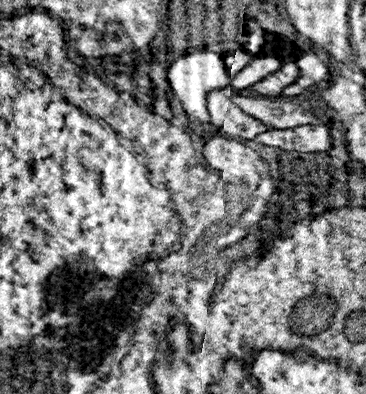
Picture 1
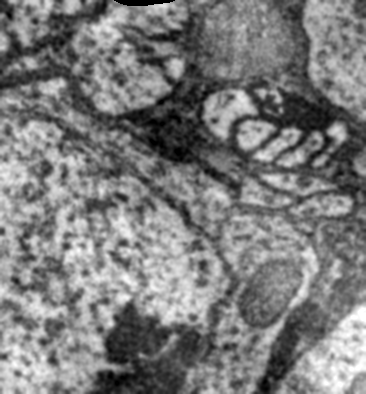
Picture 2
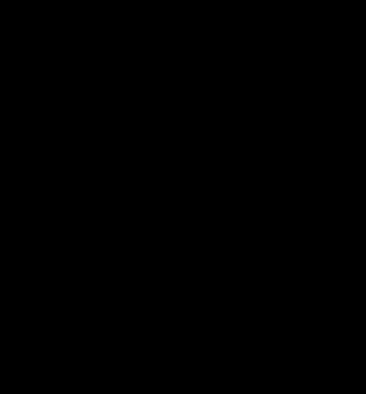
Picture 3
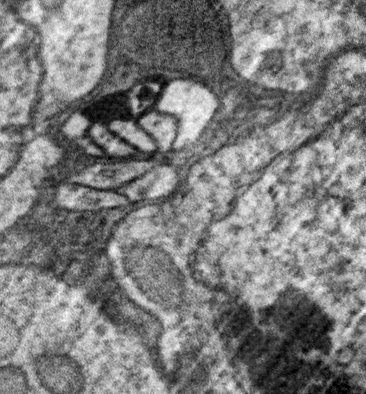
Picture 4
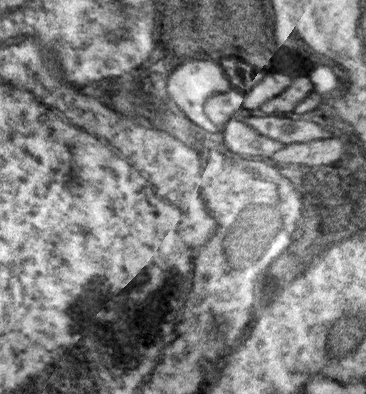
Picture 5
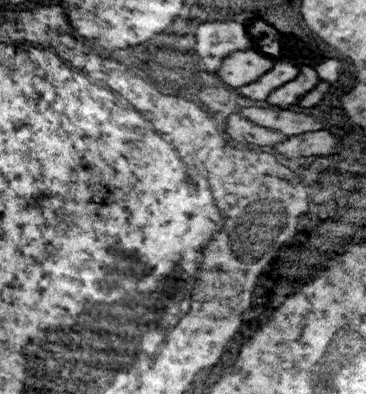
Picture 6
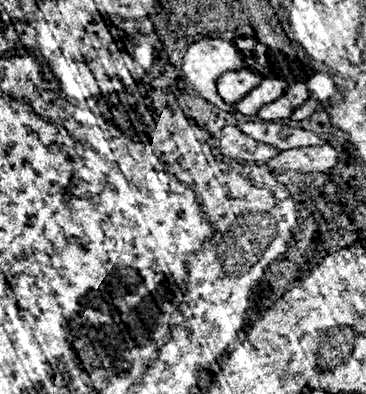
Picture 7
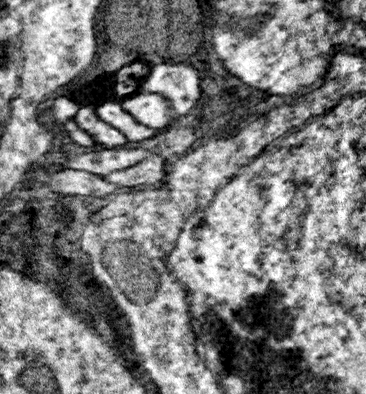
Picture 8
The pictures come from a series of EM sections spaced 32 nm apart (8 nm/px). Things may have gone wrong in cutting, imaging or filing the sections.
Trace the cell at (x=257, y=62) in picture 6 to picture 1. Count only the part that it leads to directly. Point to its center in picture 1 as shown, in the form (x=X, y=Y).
(x=221, y=104)

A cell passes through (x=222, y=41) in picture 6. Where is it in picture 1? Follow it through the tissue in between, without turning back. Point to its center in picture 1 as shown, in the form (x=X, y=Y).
(x=193, y=78)

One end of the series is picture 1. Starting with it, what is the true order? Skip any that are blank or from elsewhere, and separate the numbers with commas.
1, 4, 5, 7, 2, 8, 6

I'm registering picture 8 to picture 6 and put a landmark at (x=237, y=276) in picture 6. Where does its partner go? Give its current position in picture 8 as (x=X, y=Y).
(x=149, y=318)

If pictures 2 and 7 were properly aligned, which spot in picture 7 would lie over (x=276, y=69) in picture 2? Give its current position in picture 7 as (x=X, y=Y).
(x=258, y=21)

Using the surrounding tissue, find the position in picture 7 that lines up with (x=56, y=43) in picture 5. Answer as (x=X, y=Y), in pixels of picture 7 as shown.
(x=58, y=55)

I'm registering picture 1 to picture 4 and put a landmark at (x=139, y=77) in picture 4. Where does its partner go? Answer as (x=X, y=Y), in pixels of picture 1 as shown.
(x=251, y=14)

